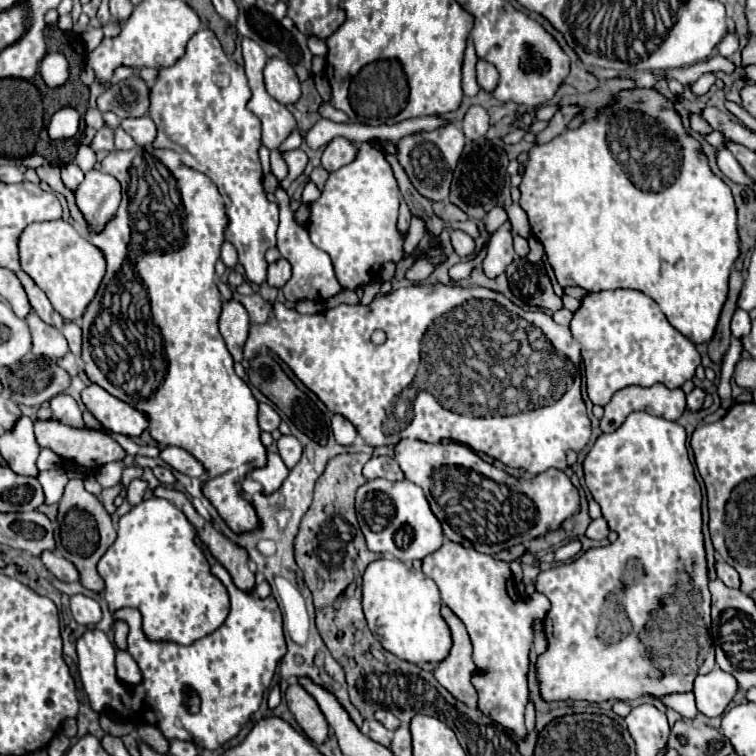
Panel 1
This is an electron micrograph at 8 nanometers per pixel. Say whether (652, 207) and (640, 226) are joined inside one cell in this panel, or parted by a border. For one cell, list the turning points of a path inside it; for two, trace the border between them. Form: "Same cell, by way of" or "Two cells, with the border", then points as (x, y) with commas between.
Same cell, by way of (649, 218)

